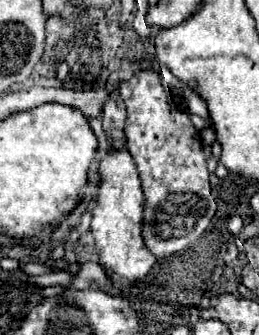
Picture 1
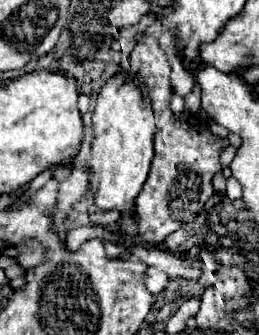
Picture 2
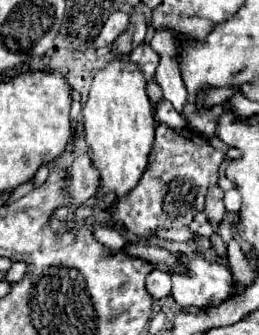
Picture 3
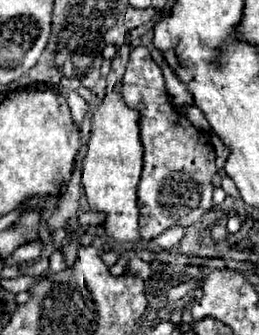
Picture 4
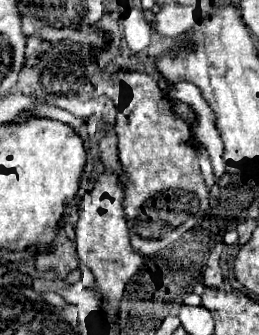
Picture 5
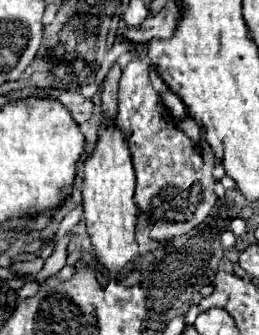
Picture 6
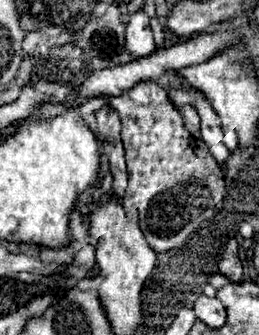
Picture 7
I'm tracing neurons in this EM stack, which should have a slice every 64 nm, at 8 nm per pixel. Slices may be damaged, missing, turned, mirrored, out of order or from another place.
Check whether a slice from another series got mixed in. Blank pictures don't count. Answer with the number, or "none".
none

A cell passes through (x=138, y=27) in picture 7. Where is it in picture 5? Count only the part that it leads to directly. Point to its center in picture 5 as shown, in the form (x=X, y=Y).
(x=138, y=32)

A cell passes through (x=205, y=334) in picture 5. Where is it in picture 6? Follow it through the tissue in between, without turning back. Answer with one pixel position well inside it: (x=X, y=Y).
(x=215, y=327)

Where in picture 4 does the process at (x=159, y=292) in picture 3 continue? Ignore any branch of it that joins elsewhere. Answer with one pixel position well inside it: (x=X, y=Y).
(x=143, y=270)

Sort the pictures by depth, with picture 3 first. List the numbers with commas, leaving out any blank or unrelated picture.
3, 2, 4, 6, 1, 5, 7

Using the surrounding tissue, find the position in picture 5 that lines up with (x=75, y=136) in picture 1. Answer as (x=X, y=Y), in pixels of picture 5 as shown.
(x=60, y=144)

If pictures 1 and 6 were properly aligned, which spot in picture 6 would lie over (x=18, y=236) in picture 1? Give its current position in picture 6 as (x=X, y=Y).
(x=14, y=233)

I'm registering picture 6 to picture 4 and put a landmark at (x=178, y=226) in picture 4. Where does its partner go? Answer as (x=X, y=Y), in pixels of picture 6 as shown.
(x=181, y=228)

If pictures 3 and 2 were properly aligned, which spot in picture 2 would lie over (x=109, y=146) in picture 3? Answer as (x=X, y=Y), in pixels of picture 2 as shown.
(x=116, y=149)

